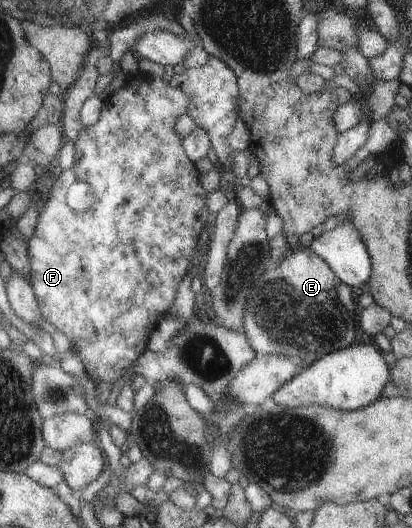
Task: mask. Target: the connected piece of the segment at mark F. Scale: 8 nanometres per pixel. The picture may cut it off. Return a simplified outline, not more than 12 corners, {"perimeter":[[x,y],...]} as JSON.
{"perimeter":[[128,76],[74,141],[26,256],[108,389],[210,213],[183,92]]}

